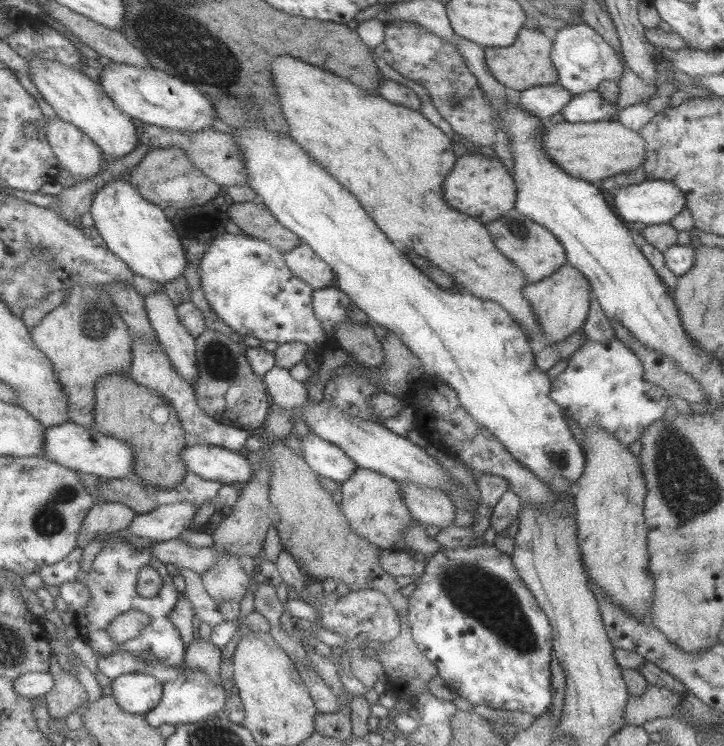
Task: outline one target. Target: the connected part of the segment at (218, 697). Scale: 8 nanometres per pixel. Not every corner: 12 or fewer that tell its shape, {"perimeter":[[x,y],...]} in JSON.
{"perimeter":[[200,670],[163,684],[142,717],[151,728],[194,723],[224,708],[225,690]]}

